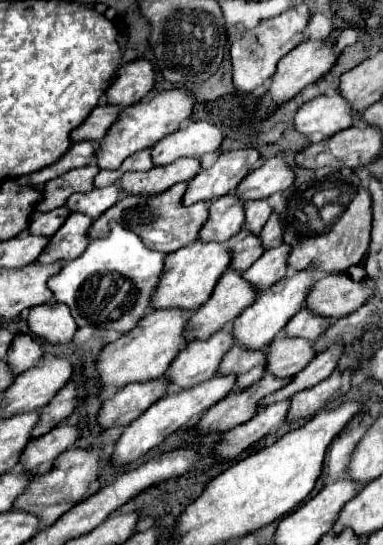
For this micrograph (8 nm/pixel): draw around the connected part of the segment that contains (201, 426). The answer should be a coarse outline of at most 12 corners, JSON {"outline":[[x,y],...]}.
{"outline":[[271,374],[227,394],[195,424],[195,434],[227,432],[257,414],[259,400],[289,382]]}

